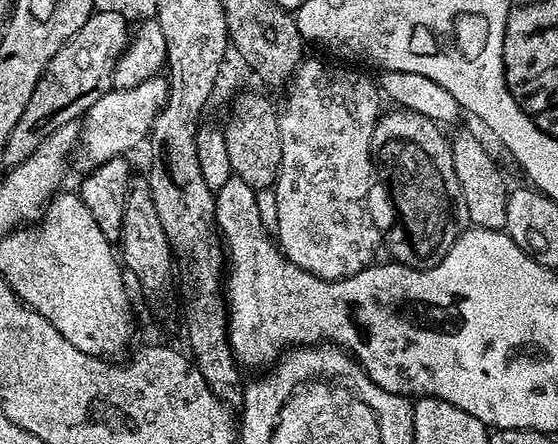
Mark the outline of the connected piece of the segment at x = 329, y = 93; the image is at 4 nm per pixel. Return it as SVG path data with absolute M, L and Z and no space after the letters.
M304 58L291 78L285 84L287 91L287 100L279 111L279 136L281 137L281 165L279 166L279 178L275 180L273 188L277 197L277 221L274 230L279 231L277 242L279 250L287 256L293 265L313 273L317 277L326 279L344 279L350 275L357 274L361 269L372 266L376 258L375 250L379 247L379 227L375 224L375 219L371 216L371 211L367 208L367 194L371 191L371 171L373 175L373 160L371 157L371 134L378 121L381 108L379 108L379 99L381 100L381 91L374 78L370 79L367 75L362 75L359 71L354 71L351 67L334 67L331 63L322 63L319 59Z

